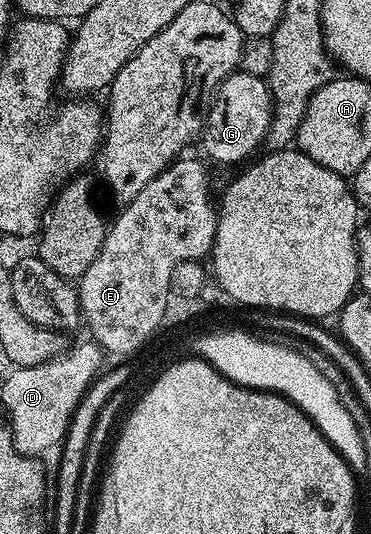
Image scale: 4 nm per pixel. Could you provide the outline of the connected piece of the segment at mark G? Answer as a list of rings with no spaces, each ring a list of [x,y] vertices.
[[[236,70],[222,80],[222,85],[214,94],[214,103],[210,105],[210,112],[206,115],[206,126],[202,130],[200,144],[206,147],[207,154],[216,163],[241,165],[255,155],[253,152],[257,148],[263,147],[266,131],[273,117],[274,103],[265,79]]]

